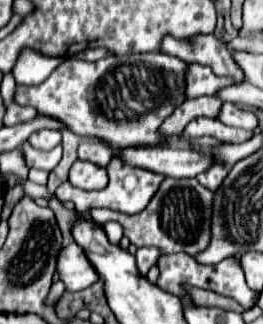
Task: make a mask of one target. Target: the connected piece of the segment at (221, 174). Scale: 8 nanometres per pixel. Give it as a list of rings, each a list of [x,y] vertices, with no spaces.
[[[214,163],[210,165],[210,169],[206,169],[204,173],[200,173],[196,179],[210,191],[216,191],[220,187],[220,183],[224,181],[224,177],[228,175],[228,167],[224,163]]]

